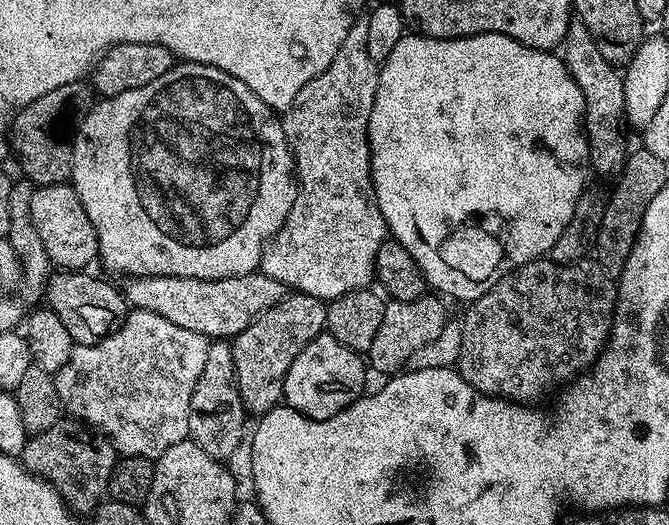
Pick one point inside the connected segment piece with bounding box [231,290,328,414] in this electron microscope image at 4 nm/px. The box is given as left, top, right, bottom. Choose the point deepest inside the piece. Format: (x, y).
(262, 353)

